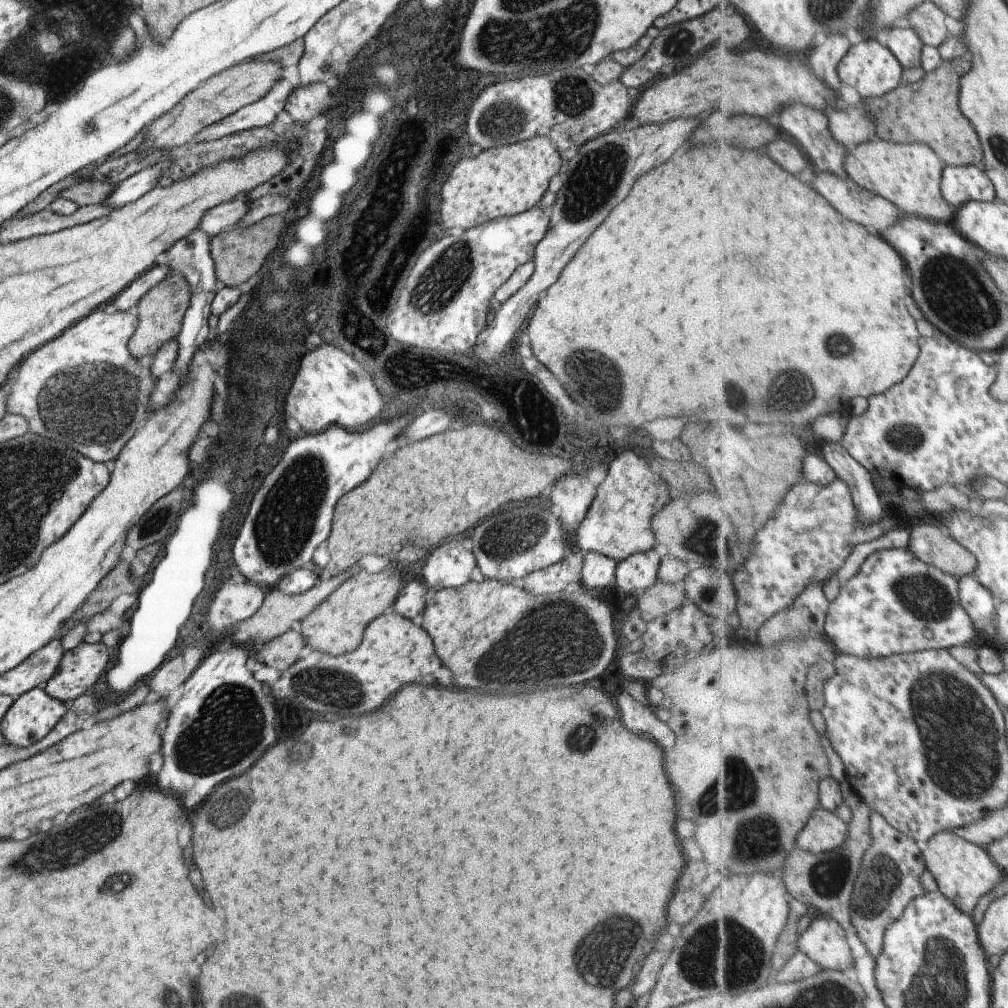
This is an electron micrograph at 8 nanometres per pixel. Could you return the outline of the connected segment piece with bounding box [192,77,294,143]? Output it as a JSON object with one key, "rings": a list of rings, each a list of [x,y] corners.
{"rings":[[[281,77],[278,82],[272,84],[263,97],[239,108],[225,119],[204,127],[192,142],[215,141],[246,129],[260,128],[269,124],[284,111],[285,102],[293,90],[287,80]]]}

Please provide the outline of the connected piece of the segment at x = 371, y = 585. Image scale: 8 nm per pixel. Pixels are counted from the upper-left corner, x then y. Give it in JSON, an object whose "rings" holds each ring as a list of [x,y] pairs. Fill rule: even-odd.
{"rings":[[[383,570],[371,576],[359,574],[357,578],[359,582],[355,578],[357,576],[341,583],[319,606],[315,606],[305,618],[301,618],[299,634],[308,649],[332,655],[341,655],[355,650],[355,646],[359,646],[361,642],[365,626],[377,618],[387,606],[393,604],[400,590],[401,578],[395,570]]]}

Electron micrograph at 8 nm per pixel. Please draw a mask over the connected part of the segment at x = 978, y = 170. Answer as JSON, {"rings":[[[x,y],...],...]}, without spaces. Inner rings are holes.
{"rings":[[[982,165],[945,166],[940,187],[955,210],[971,201],[993,202],[998,198],[992,178]]]}

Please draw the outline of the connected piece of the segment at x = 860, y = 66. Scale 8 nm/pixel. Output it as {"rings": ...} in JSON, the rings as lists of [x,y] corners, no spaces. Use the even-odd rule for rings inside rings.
{"rings":[[[863,40],[859,44],[852,45],[847,56],[839,64],[838,73],[843,83],[848,84],[864,98],[885,96],[891,90],[899,87],[903,78],[903,65],[900,59],[893,54],[888,45],[877,40]]]}

